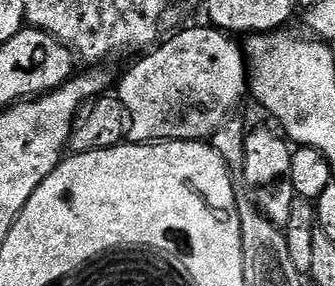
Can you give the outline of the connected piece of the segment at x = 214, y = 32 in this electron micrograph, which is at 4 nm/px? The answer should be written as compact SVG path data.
M203 25L190 27L170 40L159 42L149 53L137 60L138 64L127 73L116 87L116 98L126 111L128 139L131 143L168 143L175 139L187 141L206 141L222 128L231 118L234 106L248 91L248 68L241 46L234 43L227 32L217 27Z

